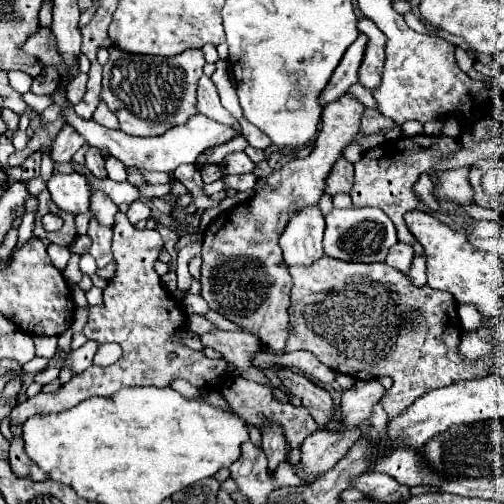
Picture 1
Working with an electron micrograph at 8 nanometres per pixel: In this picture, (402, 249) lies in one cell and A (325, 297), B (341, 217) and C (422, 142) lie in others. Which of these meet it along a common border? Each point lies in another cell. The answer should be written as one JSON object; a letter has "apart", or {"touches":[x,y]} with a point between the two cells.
{"A":{"touches":[395,268]},"B":{"touches":[388,250]},"C":{"touches":[413,252]}}

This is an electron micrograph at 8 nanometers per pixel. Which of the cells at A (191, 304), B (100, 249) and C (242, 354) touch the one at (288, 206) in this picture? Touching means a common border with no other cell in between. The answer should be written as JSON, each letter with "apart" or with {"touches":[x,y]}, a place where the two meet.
{"A":{"touches":[205,301]},"B":"apart","C":{"touches":[253,336]}}

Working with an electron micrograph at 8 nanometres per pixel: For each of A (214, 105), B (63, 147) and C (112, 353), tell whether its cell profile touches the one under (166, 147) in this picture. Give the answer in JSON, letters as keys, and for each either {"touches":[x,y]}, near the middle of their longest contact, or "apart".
{"A":{"touches":[218,121]},"B":{"touches":[75,131]},"C":"apart"}

